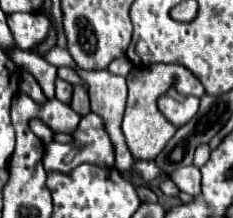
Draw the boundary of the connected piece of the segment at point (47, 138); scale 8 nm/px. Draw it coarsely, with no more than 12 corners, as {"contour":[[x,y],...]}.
{"contour":[[31,120],[31,130],[43,144],[54,141],[55,132],[41,120]]}

